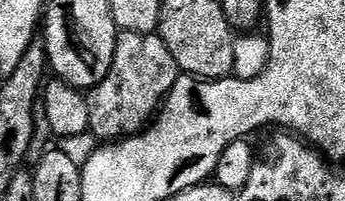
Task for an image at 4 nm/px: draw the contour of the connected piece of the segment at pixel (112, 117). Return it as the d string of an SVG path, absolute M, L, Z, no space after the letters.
M119 32L115 38L113 66L109 66L109 74L87 96L90 135L95 135L99 142L118 142L140 135L152 123L180 75L169 46L165 46L158 34Z

